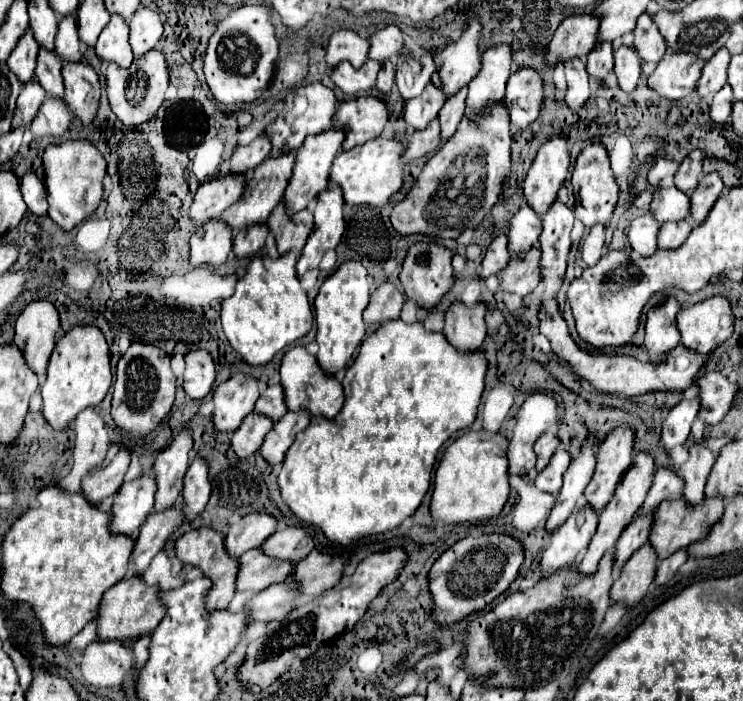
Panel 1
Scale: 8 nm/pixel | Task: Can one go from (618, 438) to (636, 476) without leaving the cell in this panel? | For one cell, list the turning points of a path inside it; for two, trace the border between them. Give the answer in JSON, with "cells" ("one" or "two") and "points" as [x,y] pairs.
{"cells":"two","points":[[599,511],[607,507],[608,502],[614,495],[616,486],[623,479],[623,475],[628,471],[628,468],[631,468],[634,452]]}

